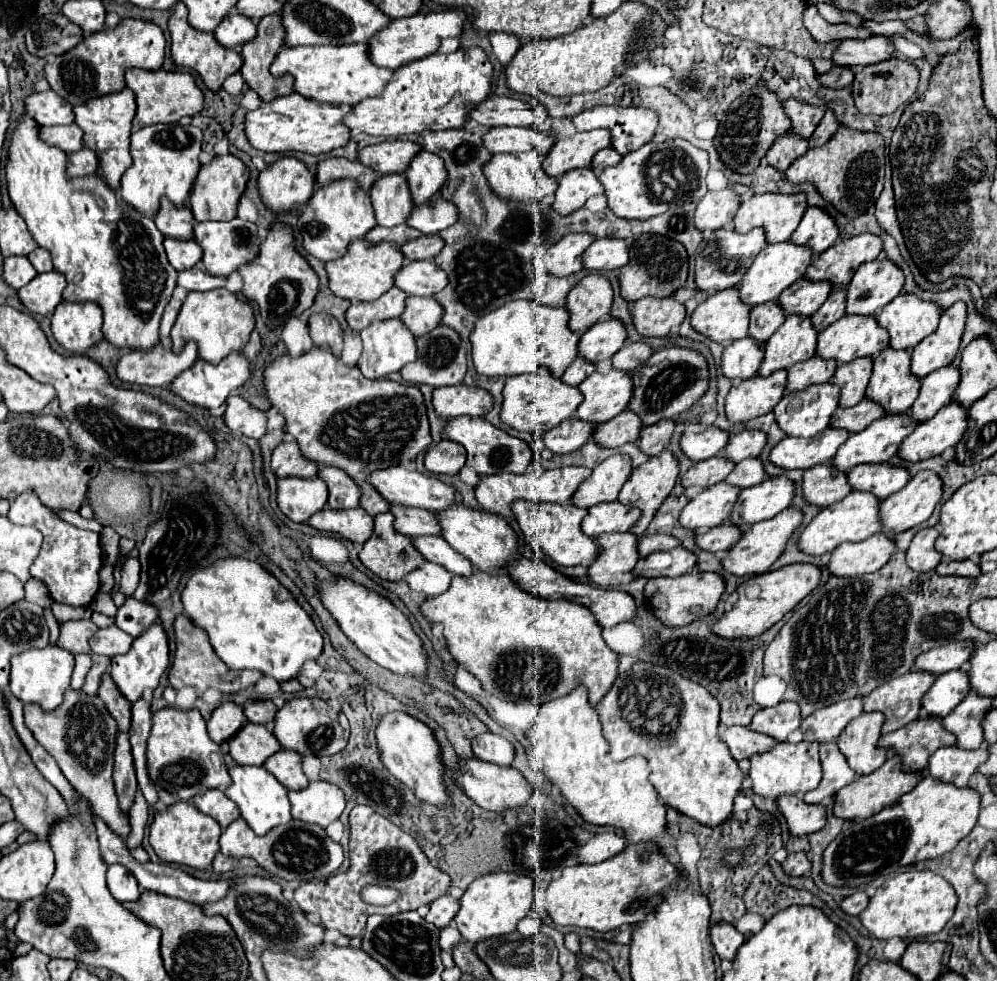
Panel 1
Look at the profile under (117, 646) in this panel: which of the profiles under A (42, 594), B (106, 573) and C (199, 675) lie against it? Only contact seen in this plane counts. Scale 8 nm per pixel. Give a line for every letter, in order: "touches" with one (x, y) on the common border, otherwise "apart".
A: apart
B: apart
C: apart

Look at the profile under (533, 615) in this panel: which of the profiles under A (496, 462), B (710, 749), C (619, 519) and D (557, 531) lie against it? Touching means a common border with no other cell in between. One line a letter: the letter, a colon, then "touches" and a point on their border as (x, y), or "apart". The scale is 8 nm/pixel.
A: apart
B: touches (607, 691)
C: apart
D: apart

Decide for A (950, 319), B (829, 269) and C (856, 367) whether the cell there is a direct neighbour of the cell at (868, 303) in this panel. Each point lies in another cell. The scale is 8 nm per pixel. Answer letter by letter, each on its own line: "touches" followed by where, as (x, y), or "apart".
A: apart
B: touches (859, 265)
C: apart

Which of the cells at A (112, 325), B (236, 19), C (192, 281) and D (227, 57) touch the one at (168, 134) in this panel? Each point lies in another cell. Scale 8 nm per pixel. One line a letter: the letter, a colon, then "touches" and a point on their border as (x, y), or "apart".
A: touches (133, 206)
B: apart
C: apart
D: apart

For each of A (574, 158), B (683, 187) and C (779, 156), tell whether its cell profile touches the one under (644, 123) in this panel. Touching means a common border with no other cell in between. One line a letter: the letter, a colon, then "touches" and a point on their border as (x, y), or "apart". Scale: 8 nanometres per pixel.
A: touches (599, 128)
B: touches (637, 149)
C: apart

